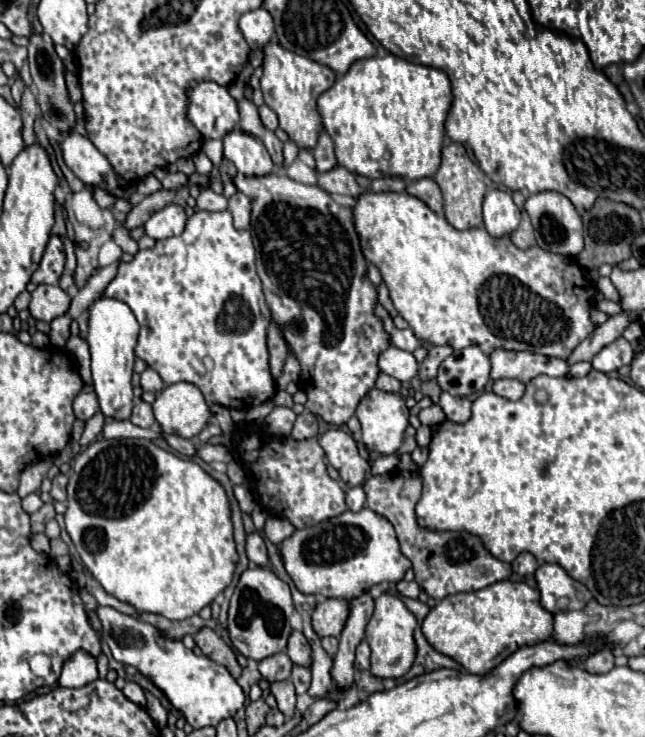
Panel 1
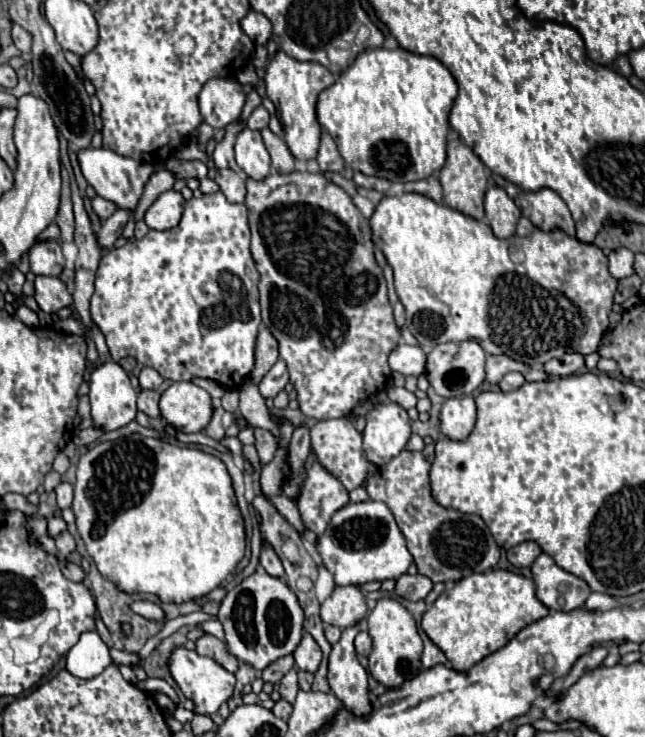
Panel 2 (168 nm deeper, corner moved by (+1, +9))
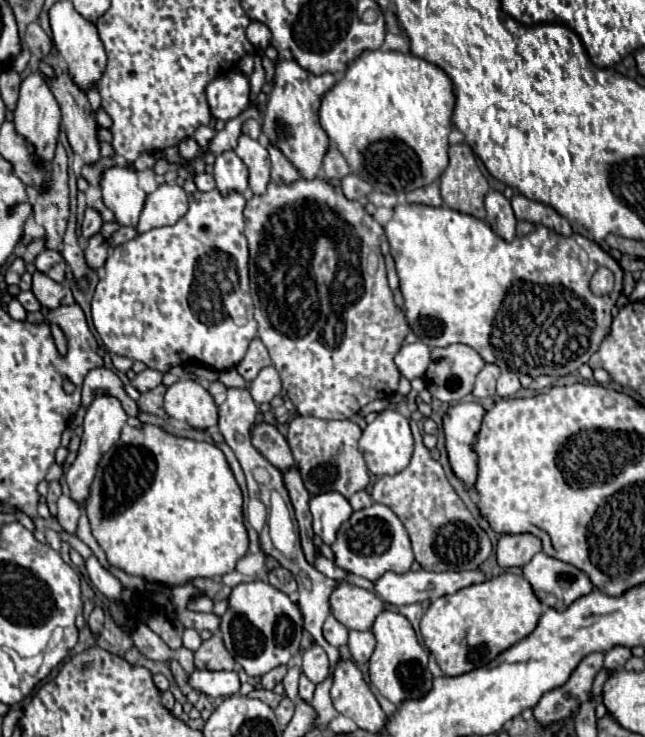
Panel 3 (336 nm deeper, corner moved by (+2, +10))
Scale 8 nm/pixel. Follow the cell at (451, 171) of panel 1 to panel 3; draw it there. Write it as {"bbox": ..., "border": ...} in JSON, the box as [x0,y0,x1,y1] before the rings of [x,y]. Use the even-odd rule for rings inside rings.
{"bbox":[440,143,488,219],"border":[[[466,143],[450,145],[450,165],[440,177],[442,199],[450,209],[472,215],[476,219],[486,217],[484,197],[488,193],[488,181],[480,173],[476,157]]]}

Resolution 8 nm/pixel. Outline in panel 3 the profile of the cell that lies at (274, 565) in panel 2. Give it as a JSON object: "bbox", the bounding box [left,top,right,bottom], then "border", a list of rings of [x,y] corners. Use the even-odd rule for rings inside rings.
{"bbox":[268,567,296,595],"border":[[[284,567],[270,569],[268,571],[268,581],[270,581],[270,585],[274,585],[276,589],[280,589],[280,591],[284,591],[288,595],[296,591],[296,581],[294,581],[292,573],[288,569],[284,569]]]}

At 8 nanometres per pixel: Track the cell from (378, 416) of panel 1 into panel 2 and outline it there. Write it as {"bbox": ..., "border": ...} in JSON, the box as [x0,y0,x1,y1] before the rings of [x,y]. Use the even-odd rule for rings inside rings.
{"bbox":[363,402,411,466],"border":[[[385,402],[369,410],[363,430],[363,456],[375,466],[387,464],[407,444],[411,422],[407,412],[393,402]]]}

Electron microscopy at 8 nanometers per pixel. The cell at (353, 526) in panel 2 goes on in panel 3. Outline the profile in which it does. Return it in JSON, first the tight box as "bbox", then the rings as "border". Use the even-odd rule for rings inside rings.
{"bbox":[330,503,414,581],"border":[[[374,503],[372,507],[354,511],[350,519],[344,521],[342,527],[338,529],[336,541],[330,547],[334,553],[334,563],[340,569],[346,569],[368,581],[378,581],[388,571],[406,573],[414,563],[412,545],[402,521],[390,507],[382,503]]]}

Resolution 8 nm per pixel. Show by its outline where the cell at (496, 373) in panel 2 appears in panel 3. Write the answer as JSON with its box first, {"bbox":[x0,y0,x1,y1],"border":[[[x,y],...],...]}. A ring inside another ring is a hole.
{"bbox":[472,363,500,399],"border":[[[486,363],[484,369],[476,377],[476,385],[474,385],[472,395],[478,397],[478,399],[496,397],[496,381],[498,381],[498,377],[500,377],[500,367],[494,365],[494,363]]]}

